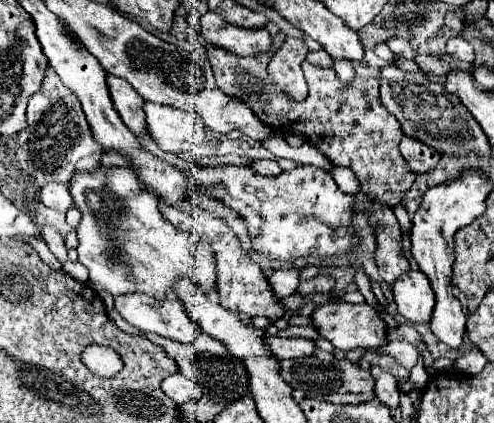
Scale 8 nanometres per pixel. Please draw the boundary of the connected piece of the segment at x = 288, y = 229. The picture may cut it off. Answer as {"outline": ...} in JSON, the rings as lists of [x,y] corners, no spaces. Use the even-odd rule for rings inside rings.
{"outline":[[[207,165],[197,171],[197,197],[199,199],[217,199],[229,209],[233,209],[241,221],[245,223],[253,249],[279,261],[295,261],[299,257],[347,257],[351,259],[355,251],[361,247],[361,237],[353,227],[357,199],[355,195],[343,193],[333,181],[331,173],[315,167],[315,165],[297,165],[295,169],[281,171],[277,177],[259,175],[253,167],[237,167],[237,165]]]}

